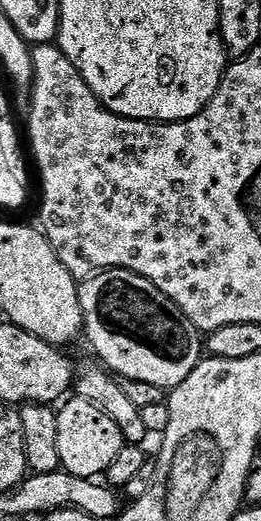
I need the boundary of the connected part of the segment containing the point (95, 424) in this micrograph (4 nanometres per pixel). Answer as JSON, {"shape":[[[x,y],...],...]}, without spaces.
{"shape":[[[72,397],[57,410],[56,416],[58,457],[63,470],[70,472],[74,477],[91,480],[100,477],[103,471],[113,470],[114,457],[118,457],[118,453],[126,446],[126,440],[122,429],[118,429],[118,425],[114,425],[114,421],[110,421],[110,417],[102,413],[102,409],[95,407],[88,399]]]}

